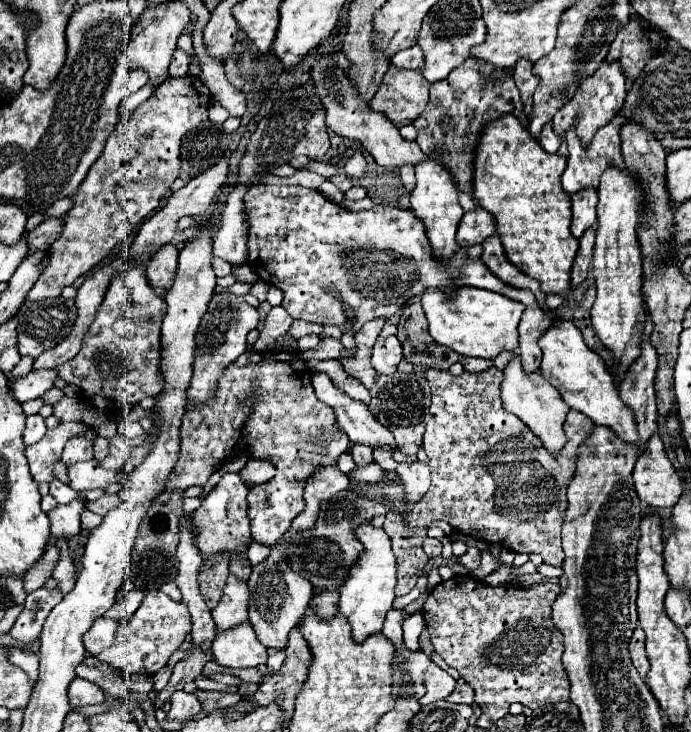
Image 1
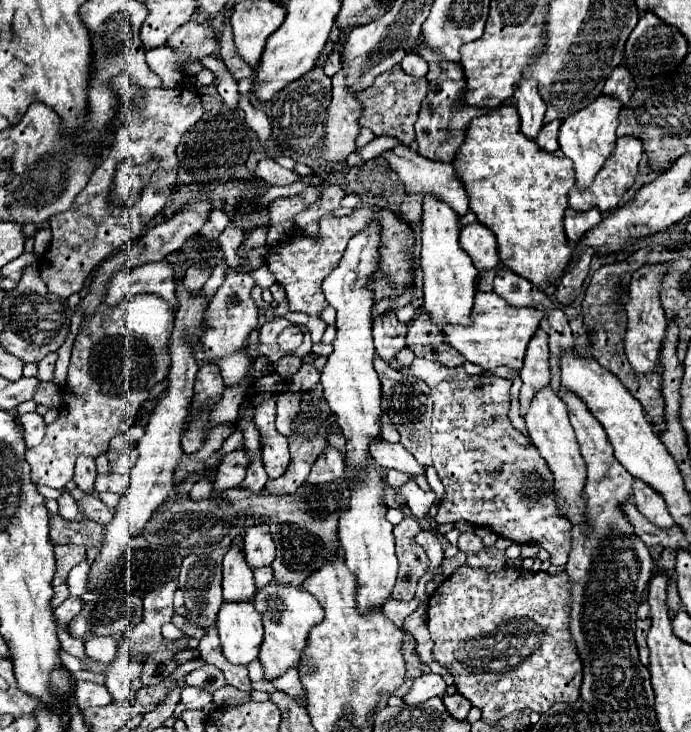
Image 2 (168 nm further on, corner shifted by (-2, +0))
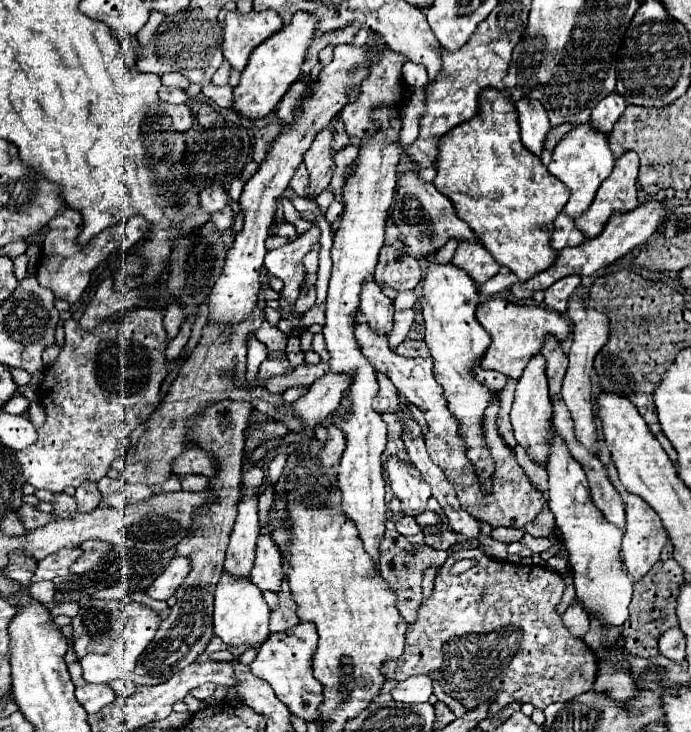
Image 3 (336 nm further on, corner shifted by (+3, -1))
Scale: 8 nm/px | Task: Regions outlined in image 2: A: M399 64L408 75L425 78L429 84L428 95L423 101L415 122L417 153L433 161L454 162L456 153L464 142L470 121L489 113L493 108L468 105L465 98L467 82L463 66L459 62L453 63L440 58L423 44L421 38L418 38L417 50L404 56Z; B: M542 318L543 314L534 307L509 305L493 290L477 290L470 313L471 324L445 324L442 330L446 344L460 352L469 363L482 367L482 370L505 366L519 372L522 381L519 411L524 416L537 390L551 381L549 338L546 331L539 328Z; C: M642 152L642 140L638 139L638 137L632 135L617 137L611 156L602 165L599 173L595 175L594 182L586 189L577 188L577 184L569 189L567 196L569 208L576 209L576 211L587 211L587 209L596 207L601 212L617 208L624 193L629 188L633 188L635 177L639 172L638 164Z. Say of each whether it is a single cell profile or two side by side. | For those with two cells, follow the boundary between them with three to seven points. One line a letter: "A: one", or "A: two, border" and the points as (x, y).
A: two, border (417, 50), (428, 65), (425, 77)
B: two, border (538, 327), (527, 343), (522, 365), (517, 371)
C: one

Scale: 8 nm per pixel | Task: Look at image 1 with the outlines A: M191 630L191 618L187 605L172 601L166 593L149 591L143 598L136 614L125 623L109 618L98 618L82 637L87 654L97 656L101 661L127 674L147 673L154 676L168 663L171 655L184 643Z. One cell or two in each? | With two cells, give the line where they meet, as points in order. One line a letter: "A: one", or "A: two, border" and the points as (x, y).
A: two, border (119, 623), (115, 631), (113, 643), (96, 655)

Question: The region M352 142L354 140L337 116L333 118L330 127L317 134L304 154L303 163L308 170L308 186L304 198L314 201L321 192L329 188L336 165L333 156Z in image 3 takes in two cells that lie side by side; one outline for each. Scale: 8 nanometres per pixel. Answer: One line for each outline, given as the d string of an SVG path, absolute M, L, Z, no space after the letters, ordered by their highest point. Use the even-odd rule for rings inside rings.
M337 116L333 118L330 127L333 132L332 155L334 156L337 152L340 152L343 148L352 144L354 140L350 137L350 134L346 132L345 125L340 123L340 118Z
M331 127L317 134L315 141L304 154L303 163L308 170L308 186L304 198L315 200L321 192L329 188L335 161L332 155L333 132Z

